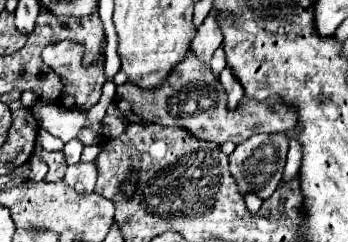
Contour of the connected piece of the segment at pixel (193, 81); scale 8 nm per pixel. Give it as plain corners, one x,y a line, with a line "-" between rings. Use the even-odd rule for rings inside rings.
188,53
188,57
184,57
176,65
174,75
168,75
168,79
164,79
164,87
156,87
156,91
140,91
140,87
136,87
134,83
118,85
116,107
132,123
184,127
194,137
200,137
204,141
212,141
218,145
222,145
224,141
232,141
238,145
256,133
292,131
296,125
296,111
288,111
284,103
272,103
272,99
258,101
258,99
244,97
236,109
228,109
228,95
222,83
218,81
218,77
212,75
210,67
206,63
200,63
200,59
196,59
196,55
192,53

